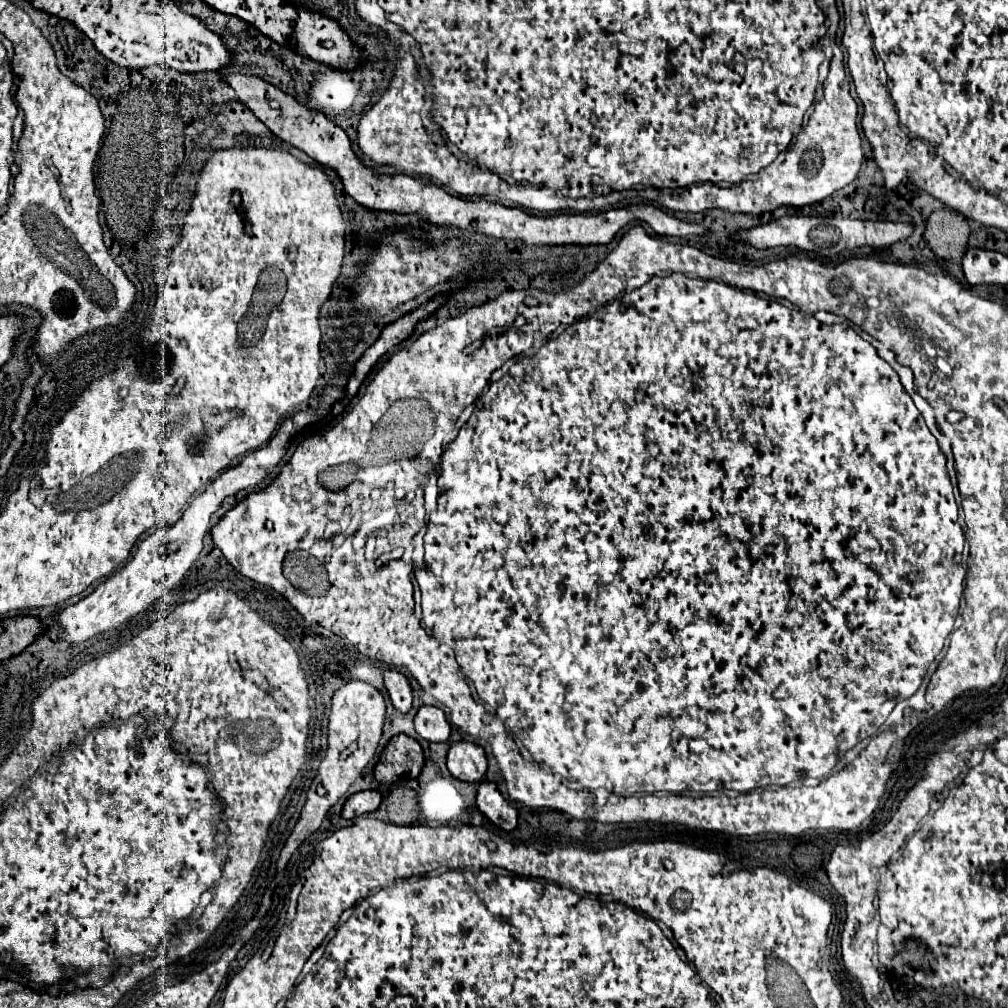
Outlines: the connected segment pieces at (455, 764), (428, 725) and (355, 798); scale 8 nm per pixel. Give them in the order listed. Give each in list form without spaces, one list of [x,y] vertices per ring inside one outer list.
[[[458,742],[448,750],[448,770],[462,782],[480,782],[486,766],[486,752],[474,742]]]
[[[422,706],[414,722],[416,722],[416,732],[430,742],[446,742],[450,738],[450,722],[442,708]]]
[[[362,790],[362,792],[356,792],[352,794],[344,808],[342,808],[342,818],[350,820],[350,818],[356,818],[356,816],[362,816],[366,812],[374,812],[378,810],[382,802],[382,792],[380,790]]]

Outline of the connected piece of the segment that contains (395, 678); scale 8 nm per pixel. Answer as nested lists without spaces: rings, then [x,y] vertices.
[[[386,670],[384,684],[388,688],[388,694],[390,694],[394,708],[400,710],[402,714],[406,714],[412,708],[412,688],[410,688],[406,674],[402,674],[398,670]]]

